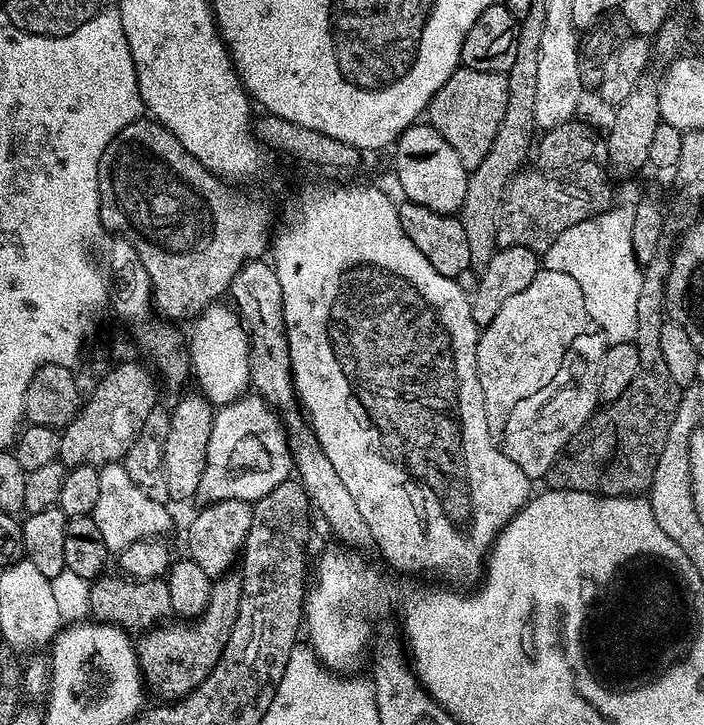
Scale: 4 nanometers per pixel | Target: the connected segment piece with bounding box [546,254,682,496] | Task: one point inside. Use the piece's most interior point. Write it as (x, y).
(615, 455)

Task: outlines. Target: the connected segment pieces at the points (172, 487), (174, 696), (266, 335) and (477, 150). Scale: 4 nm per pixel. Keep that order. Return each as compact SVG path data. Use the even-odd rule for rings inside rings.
M199 390L185 391L176 409L171 409L168 421L170 430L162 450L162 462L166 470L166 490L169 501L192 500L202 482L202 470L206 470L206 446L210 443L210 430L214 405Z
M236 574L219 577L212 585L210 602L203 614L187 622L176 622L180 624L165 622L149 628L135 641L140 675L144 677L145 685L161 696L161 701L175 702L183 699L201 686L218 665L230 634L233 633L234 622L237 621L242 584L241 577Z
M264 258L244 264L231 282L231 296L234 311L240 317L245 332L248 333L250 384L255 395L263 397L269 406L281 413L290 411L292 407L297 407L298 397L296 384L292 380L290 346L282 314L282 286L278 286L275 267Z
M461 66L446 78L438 94L434 94L428 103L426 120L438 134L442 134L442 138L446 138L446 142L450 142L450 146L454 146L454 154L462 158L462 166L471 170L482 166L486 154L490 154L498 126L502 126L502 116L506 114L507 101L508 78L505 73Z

